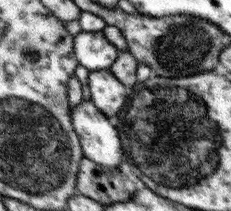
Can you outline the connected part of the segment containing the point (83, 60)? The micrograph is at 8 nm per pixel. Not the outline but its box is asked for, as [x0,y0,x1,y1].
[74,31,118,71]

